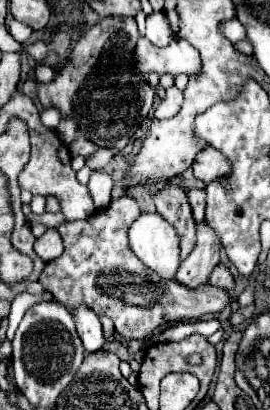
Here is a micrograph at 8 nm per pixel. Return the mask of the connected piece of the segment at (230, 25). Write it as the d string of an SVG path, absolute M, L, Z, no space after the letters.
M237 18L225 20L219 24L219 32L229 40L229 42L239 42L245 38L245 28L241 26L241 22Z

